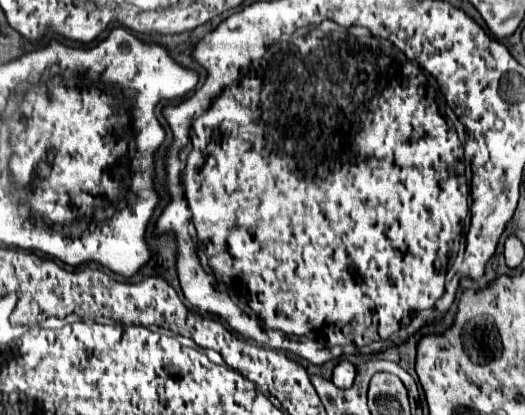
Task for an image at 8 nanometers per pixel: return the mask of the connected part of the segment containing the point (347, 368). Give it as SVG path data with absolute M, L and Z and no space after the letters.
M347 360L339 362L335 366L335 370L333 370L333 384L337 388L345 390L345 388L351 388L353 380L355 380L355 366L351 362L347 362Z

